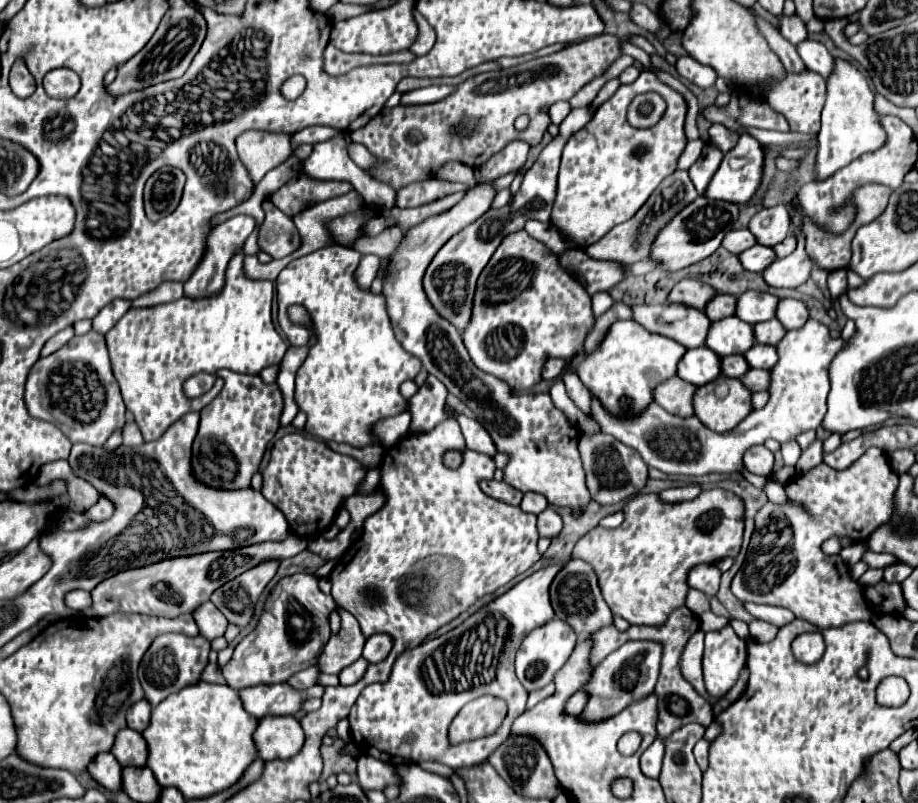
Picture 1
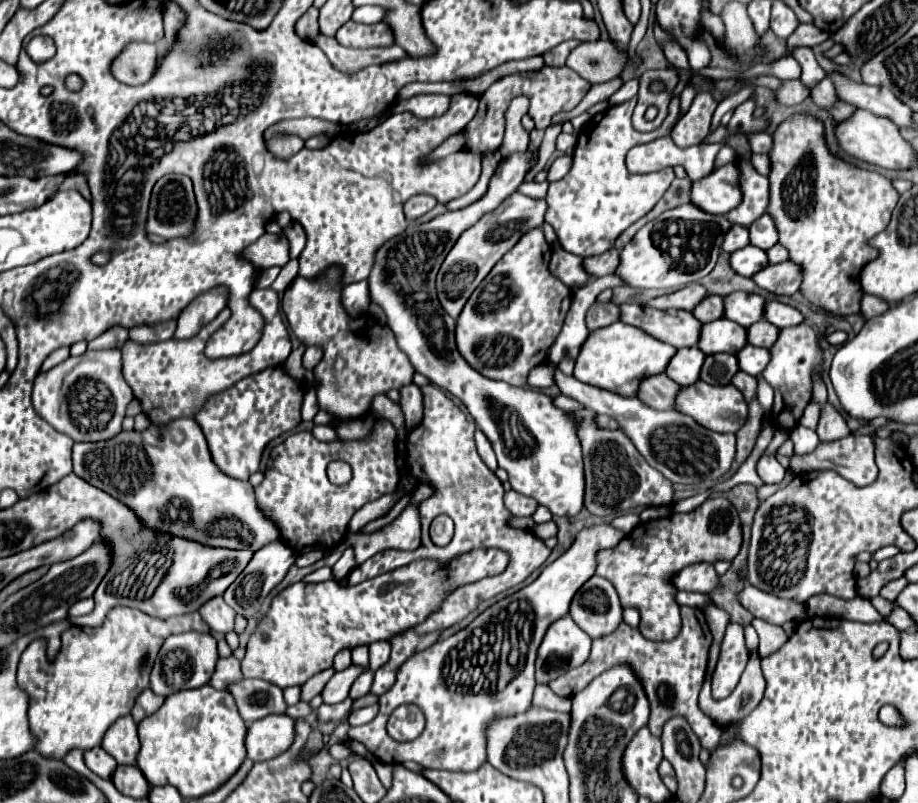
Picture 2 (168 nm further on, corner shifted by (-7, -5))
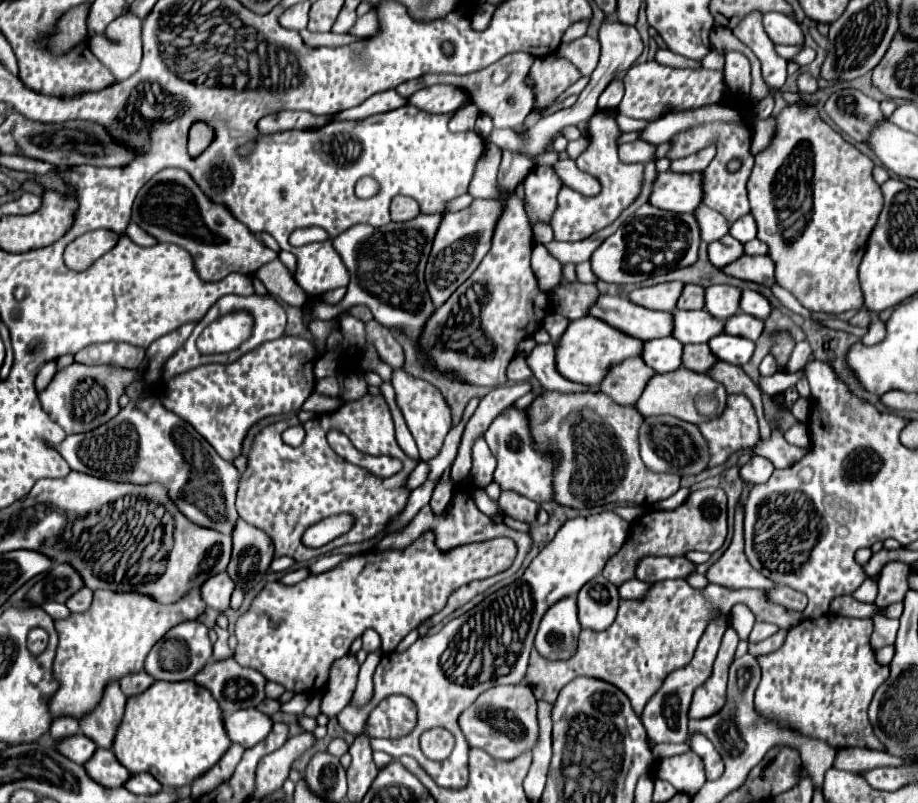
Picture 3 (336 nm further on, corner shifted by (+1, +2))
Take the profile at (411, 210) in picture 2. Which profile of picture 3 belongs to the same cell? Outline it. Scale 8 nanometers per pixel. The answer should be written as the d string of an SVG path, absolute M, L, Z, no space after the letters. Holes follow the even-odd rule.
M394 197L390 203L392 221L410 221L420 213L418 203L412 197Z

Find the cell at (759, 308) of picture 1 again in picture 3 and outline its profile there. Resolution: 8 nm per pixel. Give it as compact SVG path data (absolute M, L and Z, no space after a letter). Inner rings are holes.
M710 285L706 287L704 307L712 317L726 321L728 317L738 313L738 299L740 299L740 289L730 285Z

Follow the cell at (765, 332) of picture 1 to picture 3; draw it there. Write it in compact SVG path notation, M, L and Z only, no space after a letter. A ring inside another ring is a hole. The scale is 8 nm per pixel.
M738 313L724 321L724 333L734 337L744 337L750 341L756 341L762 335L762 329L764 329L764 323L746 313Z

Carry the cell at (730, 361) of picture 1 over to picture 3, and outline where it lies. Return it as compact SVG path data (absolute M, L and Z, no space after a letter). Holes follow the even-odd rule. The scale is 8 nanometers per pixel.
M706 343L702 345L684 345L684 353L682 353L682 365L690 371L698 371L698 373L706 373L718 359L712 355L710 347Z

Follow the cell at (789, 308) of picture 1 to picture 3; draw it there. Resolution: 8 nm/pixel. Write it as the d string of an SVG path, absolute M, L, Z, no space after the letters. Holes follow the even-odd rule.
M744 289L742 295L740 295L740 311L764 321L766 315L770 315L772 307L770 307L770 303L764 295L760 295L756 291L750 291L750 289Z

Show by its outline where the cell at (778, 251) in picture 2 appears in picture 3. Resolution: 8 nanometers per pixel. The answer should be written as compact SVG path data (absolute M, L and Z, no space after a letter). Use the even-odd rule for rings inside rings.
M752 239L752 241L744 243L744 253L746 255L766 255L768 253L768 247L760 239Z

